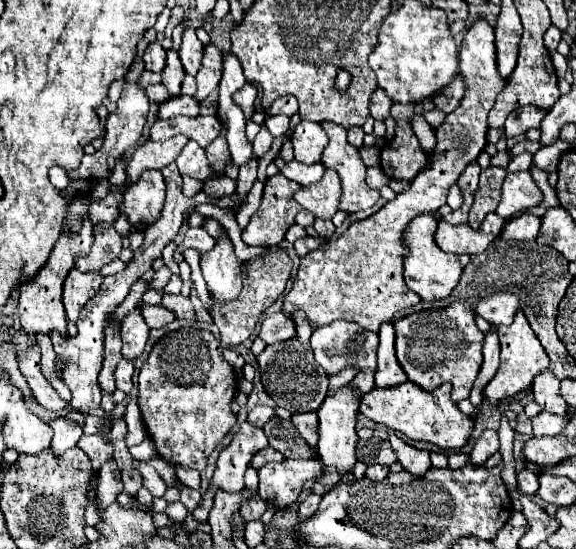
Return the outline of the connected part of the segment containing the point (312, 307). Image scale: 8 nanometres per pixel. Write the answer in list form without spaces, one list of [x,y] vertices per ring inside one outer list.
[[[478,17],[464,33],[458,71],[466,79],[466,93],[456,111],[448,113],[444,123],[436,129],[438,143],[432,155],[432,165],[422,169],[412,179],[410,189],[402,191],[394,201],[388,201],[380,211],[368,219],[352,223],[338,239],[330,239],[324,249],[310,251],[300,259],[296,281],[282,305],[286,317],[292,319],[296,311],[302,311],[314,329],[336,319],[346,319],[378,333],[380,325],[392,321],[394,313],[420,303],[420,295],[410,291],[402,277],[402,255],[406,253],[400,241],[402,231],[414,215],[440,209],[464,167],[470,161],[476,161],[484,151],[488,131],[486,119],[494,107],[498,91],[504,87],[504,79],[496,71],[494,29],[484,17]]]

